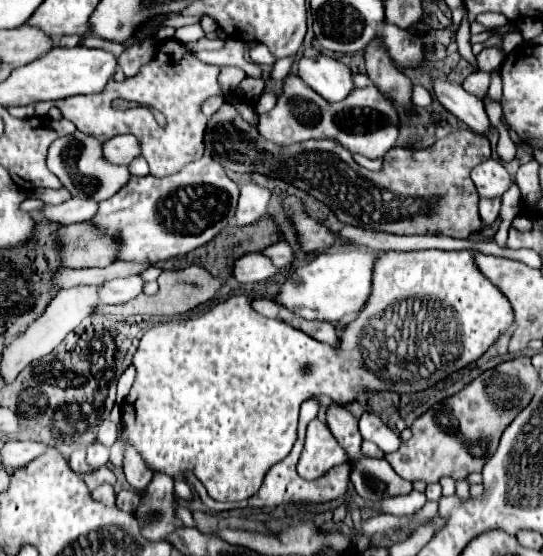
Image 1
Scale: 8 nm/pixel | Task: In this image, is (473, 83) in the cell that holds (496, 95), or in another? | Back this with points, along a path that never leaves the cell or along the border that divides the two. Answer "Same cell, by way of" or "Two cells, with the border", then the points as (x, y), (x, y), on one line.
Two cells, with the border (486, 96), (486, 93), (491, 82), (491, 71)

